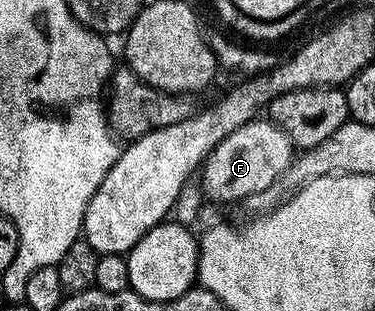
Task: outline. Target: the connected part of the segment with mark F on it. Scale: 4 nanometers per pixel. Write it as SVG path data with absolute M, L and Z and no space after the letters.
M256 117L225 136L209 154L199 175L202 196L208 202L242 202L247 195L269 187L287 169L294 156L295 146L290 137L272 121Z

